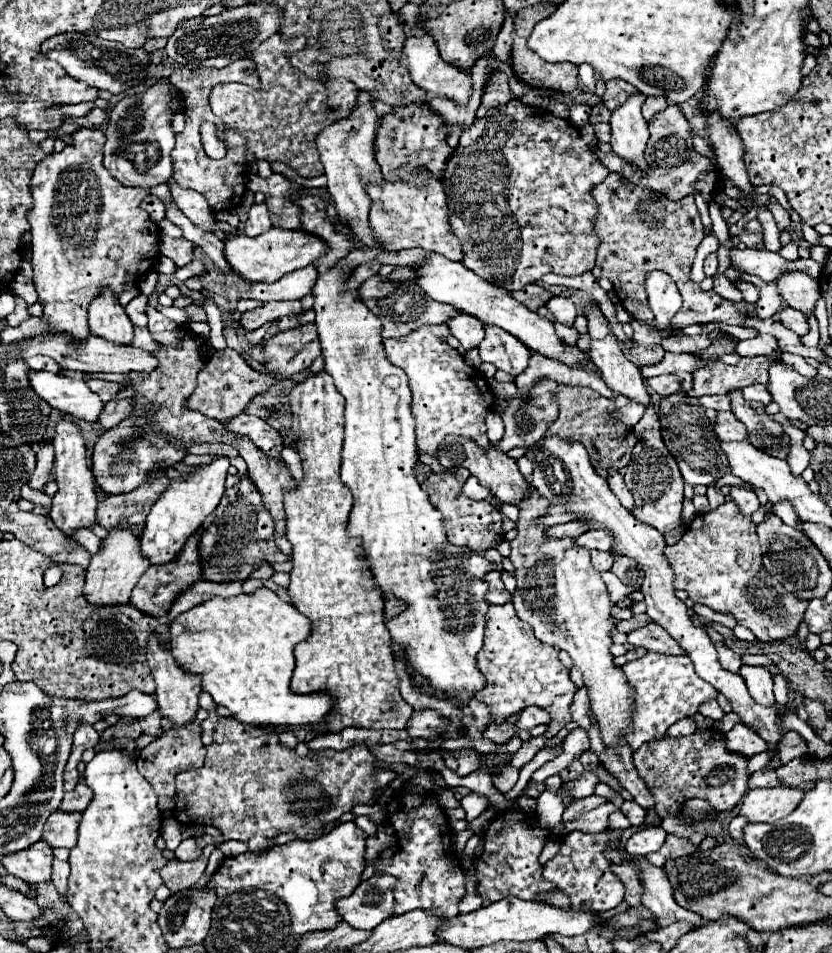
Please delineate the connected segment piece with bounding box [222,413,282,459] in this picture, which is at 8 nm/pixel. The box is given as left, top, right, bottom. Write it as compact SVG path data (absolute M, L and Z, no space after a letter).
M240 413L232 419L222 421L222 425L238 435L248 437L260 451L264 451L268 457L272 459L282 459L282 437L280 433L270 427L264 419L256 417L256 415L246 415Z

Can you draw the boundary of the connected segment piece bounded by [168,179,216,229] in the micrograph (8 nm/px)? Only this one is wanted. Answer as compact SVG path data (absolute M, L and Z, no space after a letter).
M174 179L168 181L168 189L172 193L172 199L176 201L176 205L180 207L180 211L198 227L202 229L212 229L214 217L212 217L212 209L208 207L206 199L202 195L198 195L196 191L190 189L182 189Z

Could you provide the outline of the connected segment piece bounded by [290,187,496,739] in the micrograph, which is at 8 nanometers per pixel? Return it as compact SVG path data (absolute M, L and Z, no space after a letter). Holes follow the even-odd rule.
M304 187L290 189L290 193L294 205L302 209L300 229L322 237L328 245L326 255L314 261L318 279L312 287L312 311L316 313L314 325L322 345L324 371L332 375L336 389L346 399L346 437L340 477L354 495L348 533L352 537L362 537L364 551L368 553L366 561L370 563L382 593L394 593L408 603L406 611L398 617L386 619L392 641L400 643L406 651L404 661L396 657L402 699L412 709L436 709L444 717L450 717L454 725L466 725L468 731L464 737L478 739L492 723L486 705L472 697L486 683L476 667L476 655L484 645L488 609L488 601L484 599L486 583L482 583L480 577L490 569L496 569L496 565L478 555L446 555L440 551L452 545L446 541L442 513L430 503L428 493L416 479L418 451L408 377L400 367L386 359L380 319L362 303L358 291L350 291L348 287L354 267L338 265L340 259L362 245L336 231L336 221L326 213L328 201L308 195ZM406 667L422 673L432 687L444 689L450 697L460 699L466 705L458 707L452 701L420 693L412 687Z

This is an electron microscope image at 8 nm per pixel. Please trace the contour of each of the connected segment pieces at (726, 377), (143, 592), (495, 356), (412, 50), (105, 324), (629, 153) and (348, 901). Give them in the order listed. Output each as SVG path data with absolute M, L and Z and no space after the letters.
M742 357L738 365L724 365L714 363L710 367L696 369L694 385L686 393L690 397L704 397L704 395L720 395L728 393L730 389L742 389L752 383L768 383L768 357Z
M194 535L188 543L186 549L182 549L182 555L178 555L178 561L172 561L172 565L152 565L138 581L138 585L132 591L130 603L140 609L142 613L150 615L150 617L162 617L164 613L168 613L174 597L178 593L182 593L182 589L190 587L194 581L202 579L202 569L200 569L200 561L198 561L198 535Z
M486 325L486 337L478 345L482 361L492 363L496 369L508 371L512 377L520 375L528 367L530 359L530 349L522 345L520 341L514 341L510 333L504 329L498 329L494 325Z
M424 33L420 37L412 35L404 41L404 47L402 47L402 55L400 55L400 61L402 65L410 71L412 75L412 81L424 89L426 93L430 93L432 97L436 95L446 95L458 103L466 103L470 93L472 93L472 79L470 79L470 71L466 69L458 69L450 63L446 63L440 53L438 53L438 47L436 47L436 41L432 39L432 35Z
M102 293L102 297L96 297L90 303L88 321L92 335L112 341L116 345L130 345L134 339L132 321L120 307L118 299L110 297L110 293Z
M634 93L610 117L610 125L612 125L610 143L614 153L626 161L634 161L636 165L640 165L642 171L646 171L644 149L648 143L648 123L640 111L644 101L646 95Z
M372 877L362 881L350 897L334 903L342 921L356 929L374 929L384 919L392 917L394 909L394 877Z

